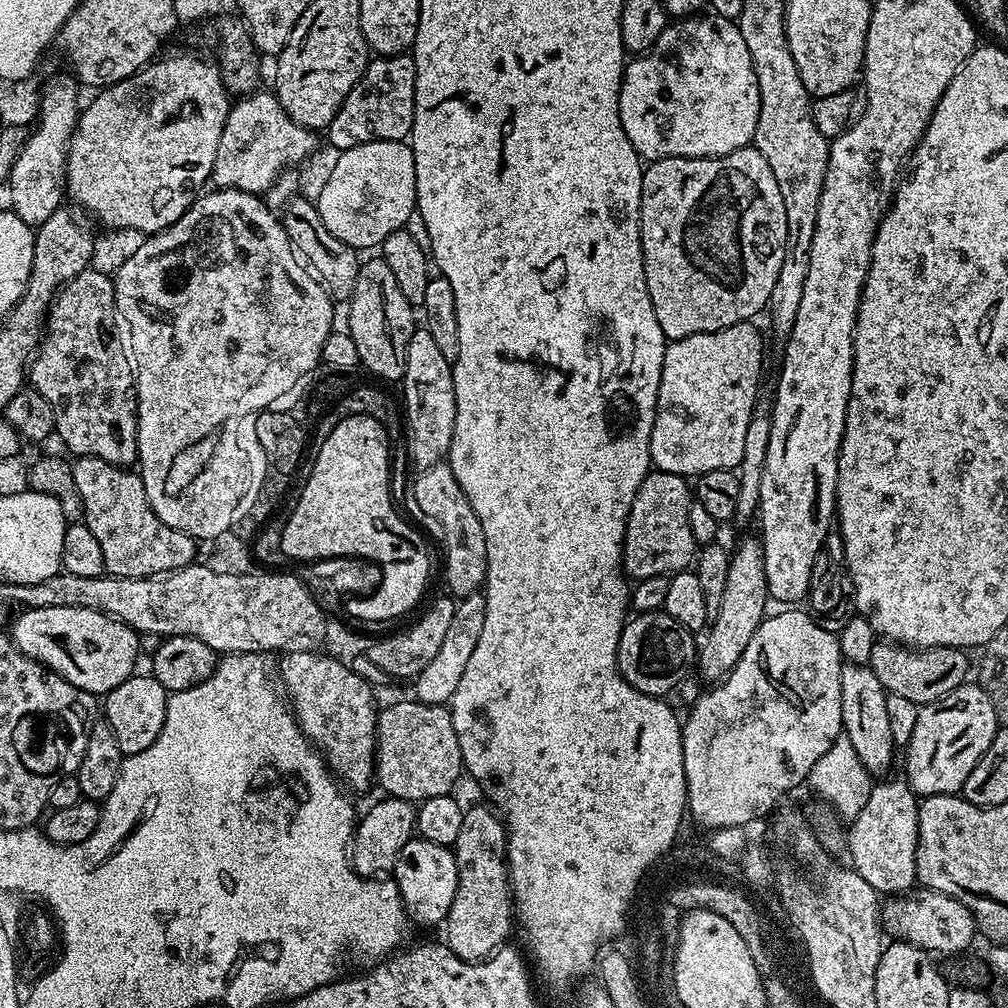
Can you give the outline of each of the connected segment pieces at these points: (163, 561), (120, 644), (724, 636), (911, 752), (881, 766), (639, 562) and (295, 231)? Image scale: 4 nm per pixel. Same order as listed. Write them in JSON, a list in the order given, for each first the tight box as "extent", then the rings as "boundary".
[{"extent":[72,456,197,578],"boundary":[[[93,456],[79,457],[72,464],[74,486],[82,494],[83,523],[102,546],[105,573],[122,578],[147,578],[176,572],[197,559],[197,541],[193,537],[166,527],[154,514],[146,498],[139,471],[118,464],[107,464]]]},{"extent":[11,606,141,694],"boundary":[[[50,606],[49,608],[30,608],[19,613],[21,616],[11,621],[12,643],[22,654],[40,661],[44,667],[66,678],[74,686],[93,694],[106,694],[114,690],[137,671],[136,659],[140,656],[141,637],[130,626],[94,610],[71,608],[70,606]]]},{"extent":[698,535,770,682],"boundary":[[[759,535],[744,536],[736,544],[730,554],[730,570],[726,570],[726,590],[722,590],[722,603],[718,609],[718,618],[710,622],[708,637],[698,648],[698,672],[704,680],[719,682],[742,658],[746,646],[750,646],[750,638],[758,630],[758,626],[766,618],[769,611],[770,597],[766,570],[764,569],[764,546]]]},{"extent":[903,682,997,797],"boundary":[[[966,682],[950,690],[950,694],[946,694],[941,700],[919,705],[914,722],[914,734],[910,734],[906,745],[908,757],[904,760],[905,773],[903,772],[917,797],[950,796],[959,793],[963,789],[966,778],[970,778],[970,770],[978,766],[978,758],[986,754],[997,727],[994,706],[990,706],[990,698],[986,698],[986,694],[976,682]]]},{"extent":[840,662,898,777],"boundary":[[[864,662],[841,663],[840,685],[842,686],[843,735],[848,736],[866,771],[873,777],[883,777],[887,773],[884,771],[892,764],[892,751],[897,751],[898,748],[890,734],[890,714],[886,714],[886,698],[889,693],[884,691],[882,682],[878,682],[874,670]]]},{"extent":[622,470,698,582],"boundary":[[[659,470],[649,471],[630,506],[628,525],[624,531],[622,571],[625,577],[636,582],[655,575],[671,577],[693,563],[698,551],[688,517],[693,503],[694,496],[685,477]]]},{"extent":[282,199,362,301],"boundary":[[[292,199],[283,208],[282,223],[288,235],[288,241],[303,257],[307,267],[311,269],[316,279],[323,284],[333,301],[347,301],[354,290],[354,282],[358,282],[358,270],[362,263],[361,257],[356,257],[359,256],[357,249],[338,238],[334,238],[334,234],[330,234],[330,230],[326,230],[315,203],[311,199],[302,199]]]}]

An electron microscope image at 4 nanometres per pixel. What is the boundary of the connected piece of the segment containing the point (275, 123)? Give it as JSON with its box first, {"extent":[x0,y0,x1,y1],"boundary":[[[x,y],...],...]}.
{"extent":[211,90,317,194],"boundary":[[[257,90],[237,99],[229,107],[228,117],[222,130],[222,138],[218,142],[218,154],[214,158],[211,183],[216,188],[237,188],[242,192],[264,194],[272,187],[282,172],[293,166],[300,166],[300,163],[315,150],[316,136],[317,133],[313,129],[298,126],[285,114],[275,94],[271,91]]]}

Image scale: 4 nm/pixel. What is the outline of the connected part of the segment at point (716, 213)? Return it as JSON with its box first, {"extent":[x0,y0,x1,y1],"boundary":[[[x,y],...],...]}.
{"extent":[640,146,789,341],"boundary":[[[754,146],[739,148],[725,156],[711,158],[686,158],[685,156],[667,156],[661,160],[651,161],[644,168],[642,178],[642,198],[640,199],[640,245],[644,255],[644,273],[646,274],[646,290],[650,290],[650,302],[654,306],[654,315],[658,318],[658,326],[662,326],[662,334],[669,341],[681,340],[703,332],[717,332],[726,326],[743,324],[751,321],[765,311],[768,299],[774,290],[774,282],[778,282],[778,270],[789,259],[788,227],[786,226],[786,206],[782,202],[782,190],[778,190],[778,182],[774,178],[774,170],[770,170],[770,162],[762,158],[762,154]]]}

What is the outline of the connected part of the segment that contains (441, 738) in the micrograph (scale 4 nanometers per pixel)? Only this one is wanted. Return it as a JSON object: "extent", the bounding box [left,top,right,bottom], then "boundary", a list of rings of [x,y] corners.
{"extent":[374,698,465,802],"boundary":[[[409,698],[409,700],[400,700],[397,704],[392,704],[389,708],[381,707],[376,718],[376,770],[374,780],[377,785],[381,784],[385,788],[389,797],[397,800],[410,800],[419,802],[421,800],[429,800],[430,798],[438,798],[439,796],[447,796],[453,791],[452,787],[460,780],[460,772],[465,771],[464,759],[462,758],[462,750],[458,746],[458,734],[454,730],[454,722],[452,721],[451,711],[443,704],[423,704],[421,700]]]}

